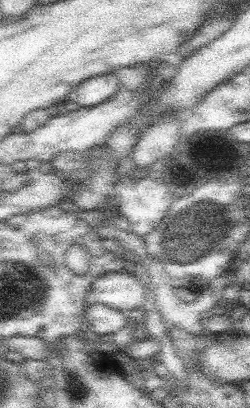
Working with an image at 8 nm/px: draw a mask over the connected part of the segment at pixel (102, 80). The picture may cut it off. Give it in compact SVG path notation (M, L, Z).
M114 72L96 75L70 91L66 101L74 101L83 108L93 107L112 98L121 87L121 82Z

